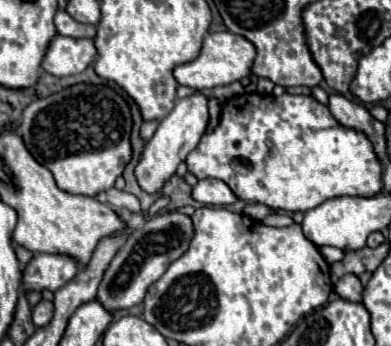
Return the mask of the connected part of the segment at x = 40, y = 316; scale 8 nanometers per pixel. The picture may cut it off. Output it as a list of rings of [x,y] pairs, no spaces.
[[[42,299],[42,301],[32,309],[32,323],[34,323],[36,327],[44,327],[44,325],[50,323],[52,313],[54,313],[54,305],[52,305],[52,301]]]

